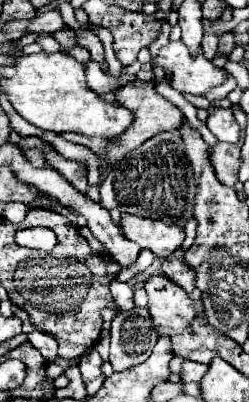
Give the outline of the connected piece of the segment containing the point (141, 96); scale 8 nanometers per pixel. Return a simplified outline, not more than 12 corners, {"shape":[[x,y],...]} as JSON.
{"shape":[[152,81],[128,83],[116,91],[118,105],[134,123],[108,147],[118,163],[140,143],[186,123],[174,103]]}

